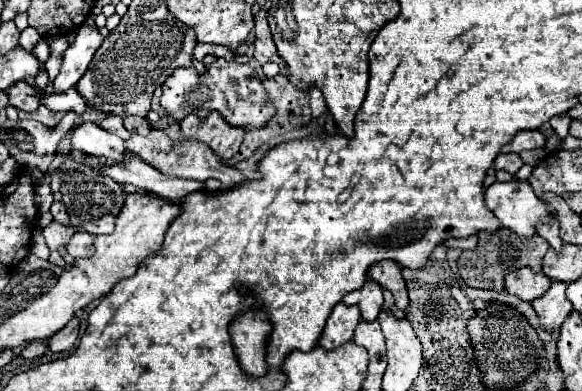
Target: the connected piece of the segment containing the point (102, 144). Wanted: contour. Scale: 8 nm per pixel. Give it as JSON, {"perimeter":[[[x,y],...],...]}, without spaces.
{"perimeter":[[[83,124],[71,132],[71,142],[73,148],[83,150],[85,154],[97,156],[97,158],[111,158],[111,160],[121,160],[125,156],[125,142],[111,132],[105,132],[103,128],[95,124]]]}

